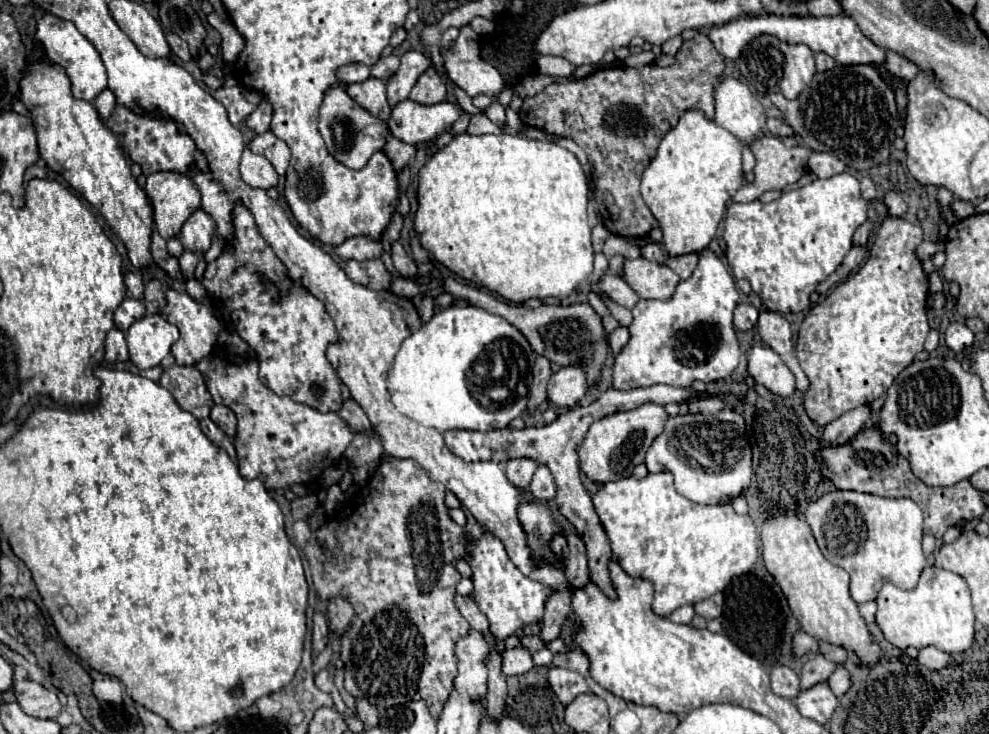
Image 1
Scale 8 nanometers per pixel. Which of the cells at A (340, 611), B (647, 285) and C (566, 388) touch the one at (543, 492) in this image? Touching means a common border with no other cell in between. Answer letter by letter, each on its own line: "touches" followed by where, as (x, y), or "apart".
A: apart
B: apart
C: apart

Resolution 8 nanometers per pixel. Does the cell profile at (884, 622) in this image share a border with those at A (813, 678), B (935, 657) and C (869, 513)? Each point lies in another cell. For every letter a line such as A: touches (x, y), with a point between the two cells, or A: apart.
A: apart
B: touches (937, 649)
C: touches (899, 586)

